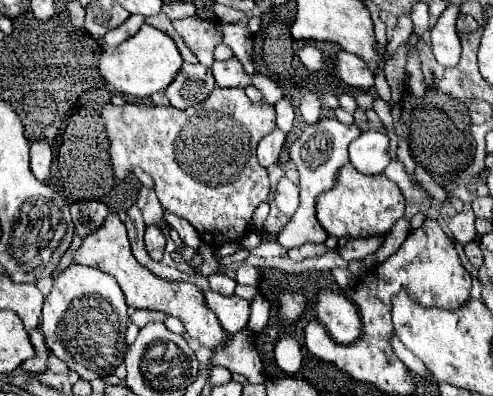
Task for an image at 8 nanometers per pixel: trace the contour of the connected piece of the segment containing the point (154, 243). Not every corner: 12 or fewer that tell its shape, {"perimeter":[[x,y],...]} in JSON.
{"perimeter":[[147,226],[145,246],[151,258],[161,260],[165,234],[159,226]]}

